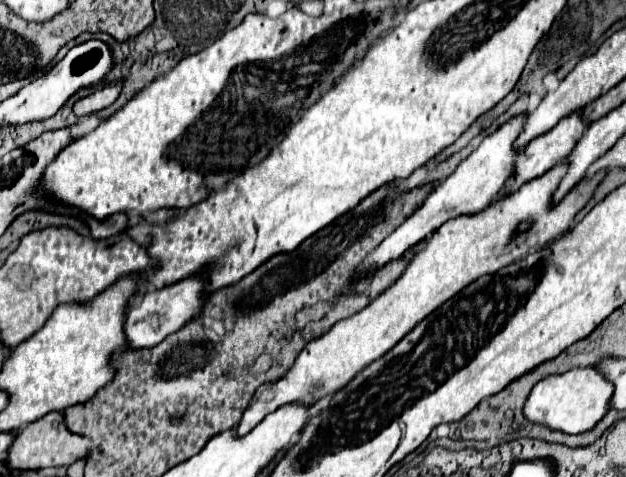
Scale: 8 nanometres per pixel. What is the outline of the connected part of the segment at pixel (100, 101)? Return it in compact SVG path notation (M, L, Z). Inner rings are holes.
M112 84L112 86L106 86L86 98L80 98L76 104L74 104L74 114L76 116L86 116L86 114L92 114L92 112L98 112L106 106L110 106L120 94L120 86Z

